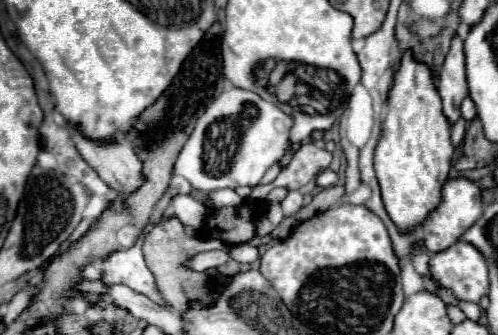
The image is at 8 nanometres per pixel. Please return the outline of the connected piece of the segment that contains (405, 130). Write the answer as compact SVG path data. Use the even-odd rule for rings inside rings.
M403 51L399 71L389 89L383 135L375 147L375 173L385 209L401 231L411 231L425 221L441 201L441 187L451 169L451 123L443 115L441 97L429 65L415 61L413 51Z

